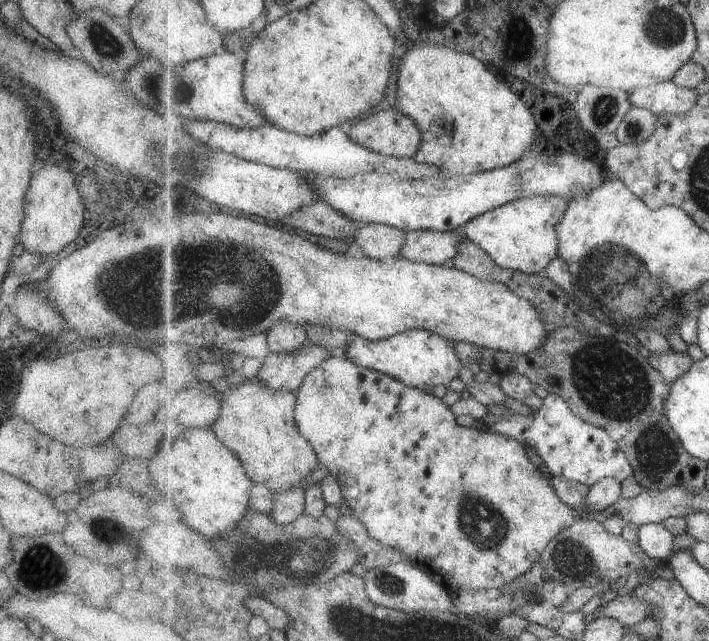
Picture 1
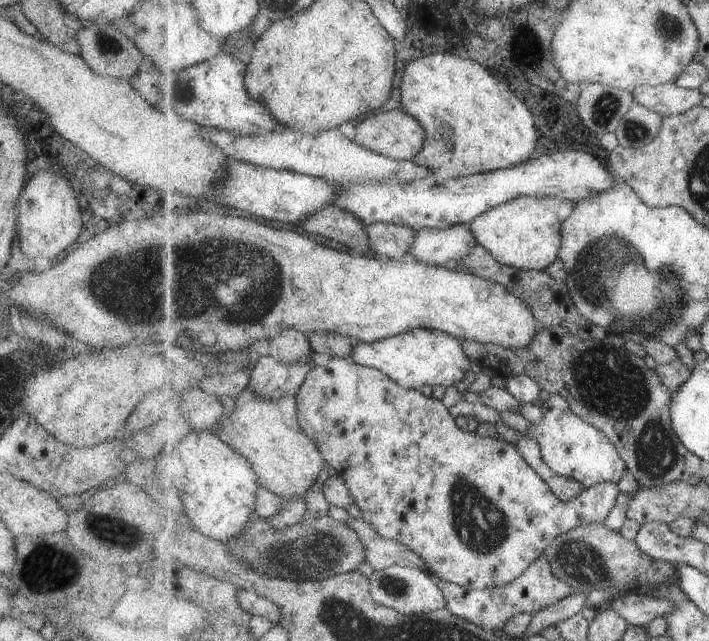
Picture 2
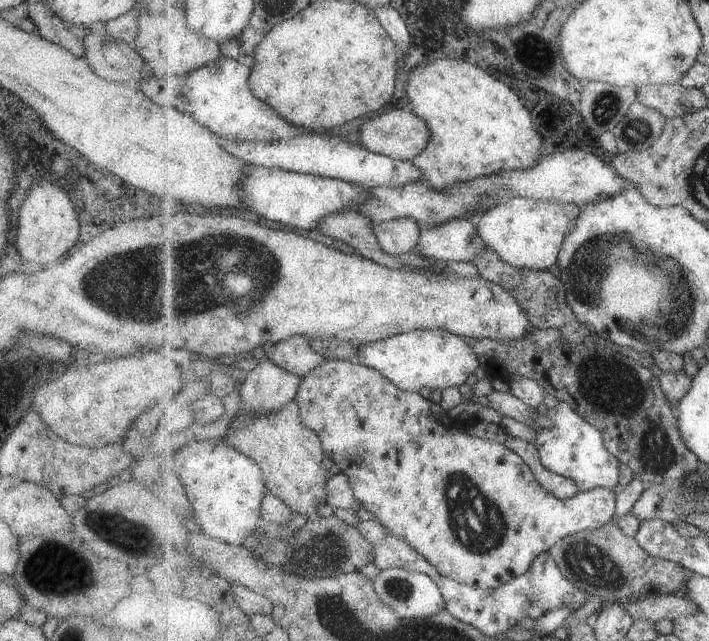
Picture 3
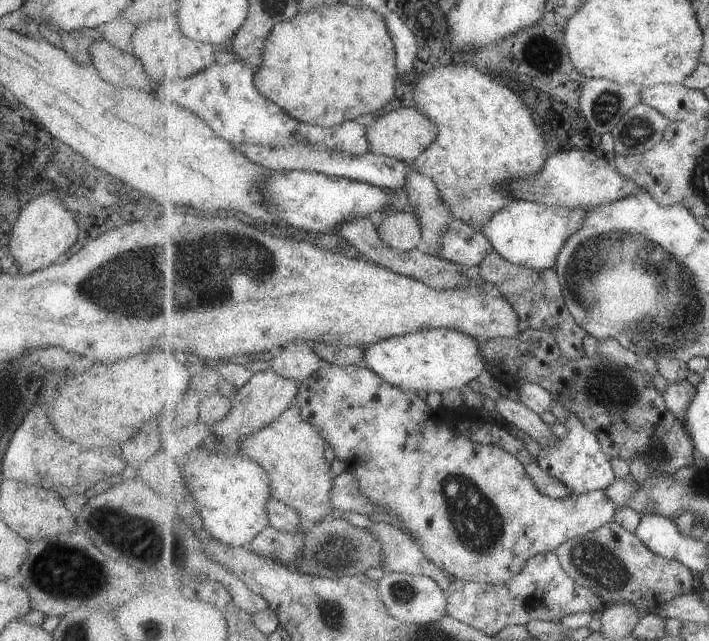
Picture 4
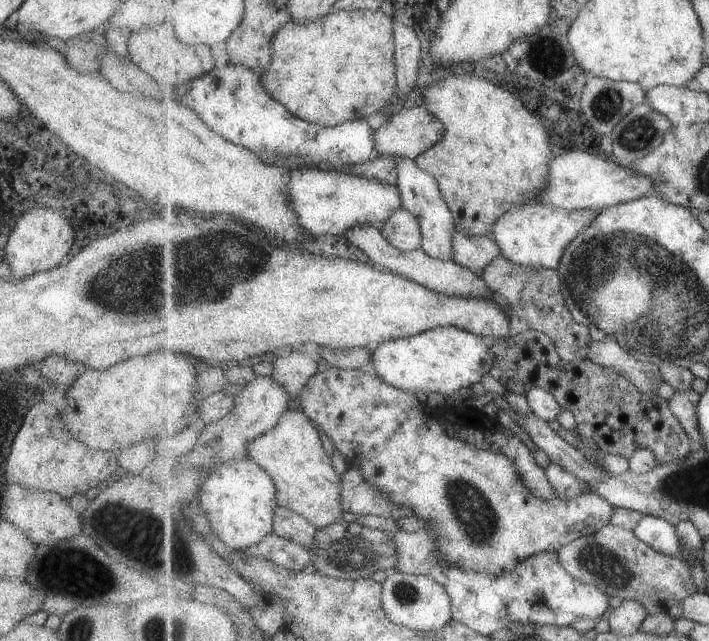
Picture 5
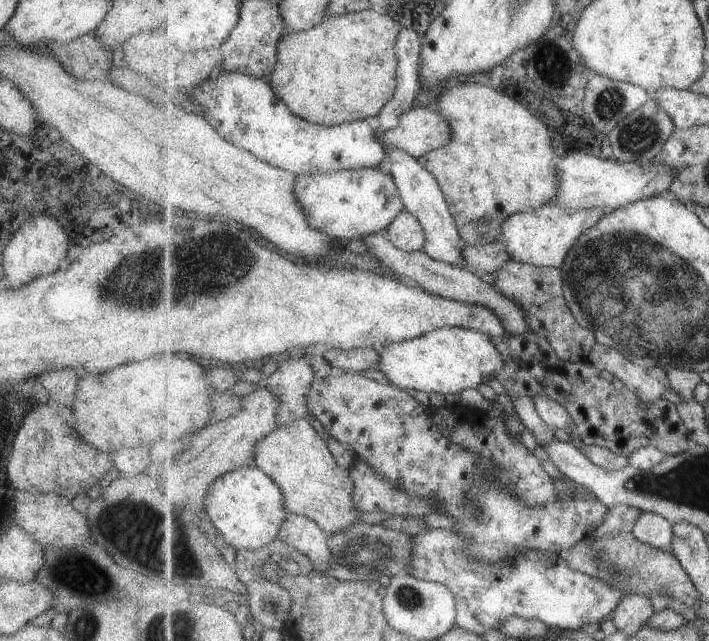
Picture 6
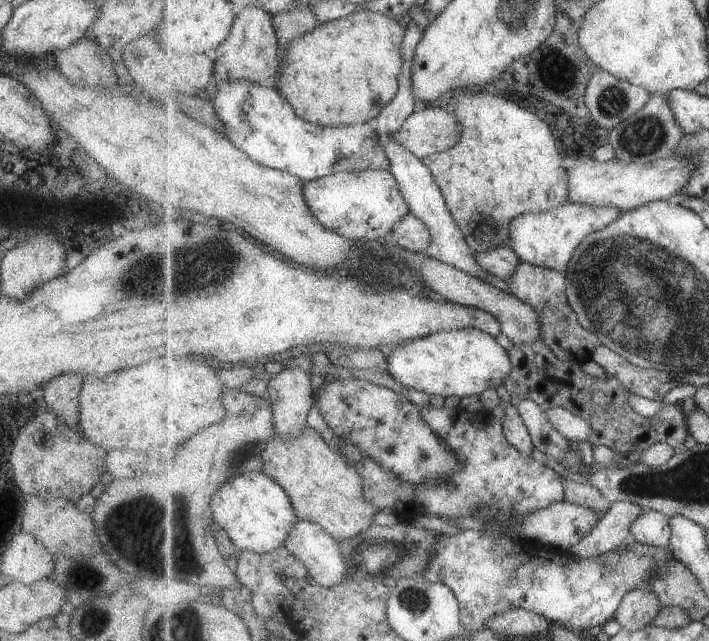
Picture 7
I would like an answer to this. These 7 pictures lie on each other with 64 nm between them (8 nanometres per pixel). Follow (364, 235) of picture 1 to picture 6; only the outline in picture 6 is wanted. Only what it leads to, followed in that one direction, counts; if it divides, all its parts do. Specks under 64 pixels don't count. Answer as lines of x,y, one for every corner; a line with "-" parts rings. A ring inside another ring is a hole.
407,210
391,223
385,235
395,246
409,252
423,251
427,242
421,221

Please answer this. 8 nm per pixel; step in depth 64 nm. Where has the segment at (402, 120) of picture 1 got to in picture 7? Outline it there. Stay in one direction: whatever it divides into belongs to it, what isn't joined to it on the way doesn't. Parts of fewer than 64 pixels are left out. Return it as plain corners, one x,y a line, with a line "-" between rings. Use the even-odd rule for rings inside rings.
418,106
394,137
424,159
454,147
462,139
462,126
447,107

